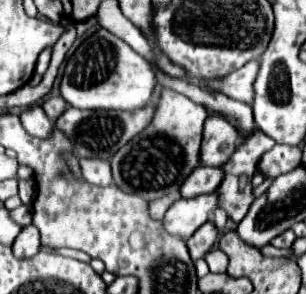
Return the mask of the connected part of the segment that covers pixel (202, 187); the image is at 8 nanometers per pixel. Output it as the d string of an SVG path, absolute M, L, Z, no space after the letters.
M200 165L184 181L184 185L180 187L180 193L182 193L182 197L196 197L196 195L212 193L212 191L216 191L220 187L222 179L224 179L224 169L222 167Z

